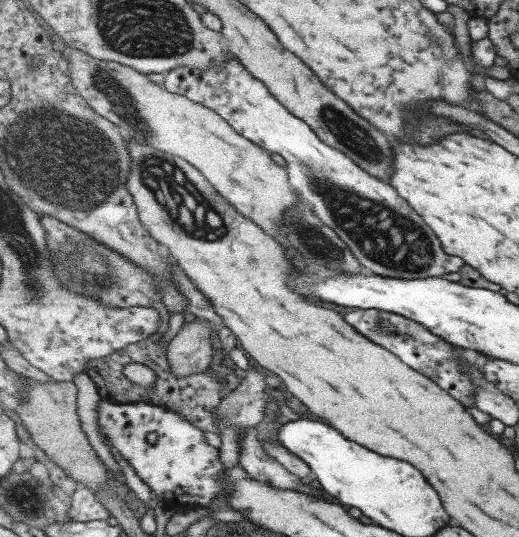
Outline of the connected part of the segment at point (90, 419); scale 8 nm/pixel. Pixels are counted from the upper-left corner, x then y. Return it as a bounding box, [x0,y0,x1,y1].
[72,372,121,475]

